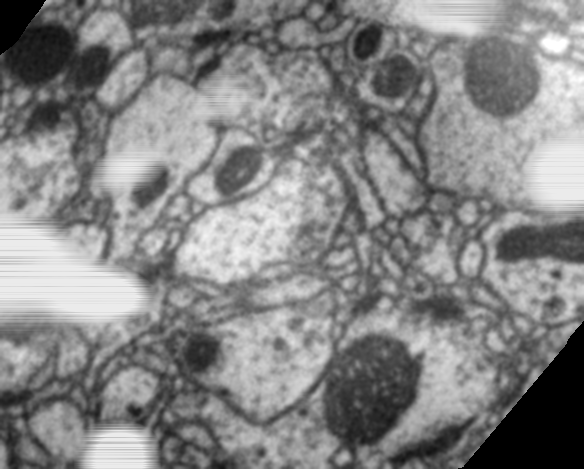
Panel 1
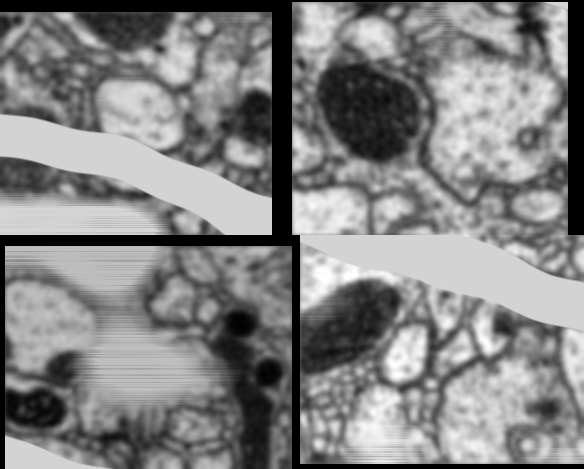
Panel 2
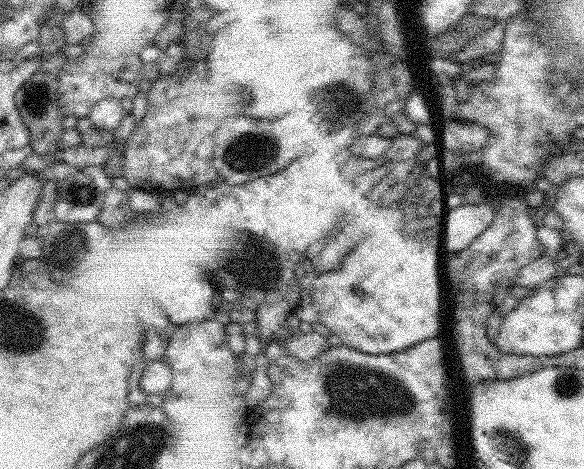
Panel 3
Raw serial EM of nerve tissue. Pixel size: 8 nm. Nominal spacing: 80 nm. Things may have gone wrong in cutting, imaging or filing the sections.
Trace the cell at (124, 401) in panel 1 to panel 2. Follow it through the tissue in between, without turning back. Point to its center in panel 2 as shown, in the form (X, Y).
(374, 37)

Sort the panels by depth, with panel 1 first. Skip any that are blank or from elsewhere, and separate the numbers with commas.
1, 3, 2

